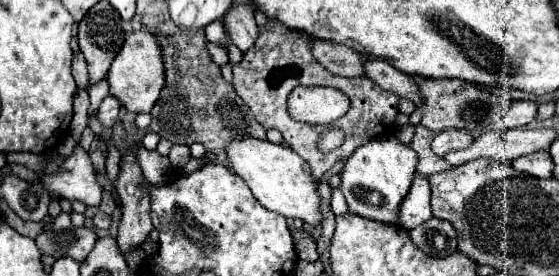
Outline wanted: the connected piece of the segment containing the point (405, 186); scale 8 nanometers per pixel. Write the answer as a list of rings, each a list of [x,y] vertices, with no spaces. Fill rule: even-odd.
[[[394,134],[380,136],[368,142],[366,146],[360,146],[344,164],[342,170],[342,184],[340,190],[346,196],[348,208],[354,214],[360,214],[364,218],[372,218],[376,222],[384,224],[398,224],[398,210],[400,202],[406,198],[410,184],[416,176],[416,152],[402,144]]]

